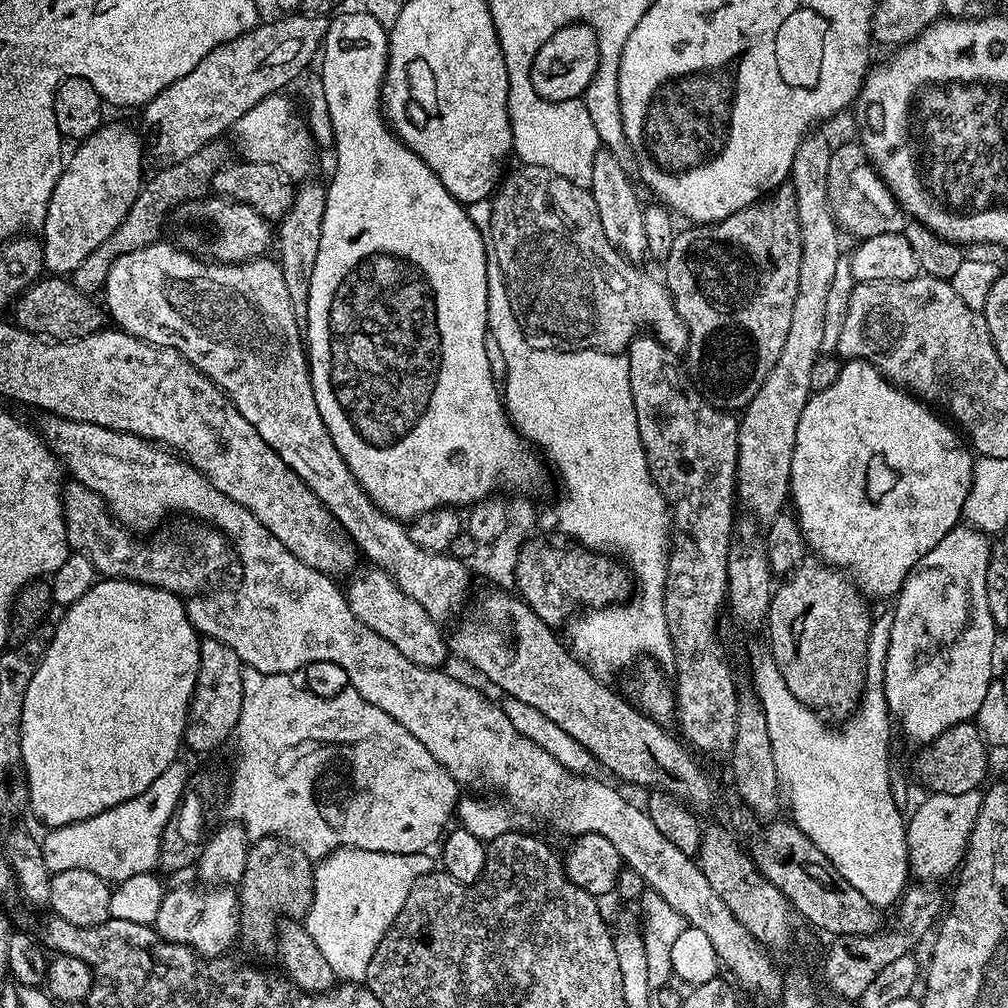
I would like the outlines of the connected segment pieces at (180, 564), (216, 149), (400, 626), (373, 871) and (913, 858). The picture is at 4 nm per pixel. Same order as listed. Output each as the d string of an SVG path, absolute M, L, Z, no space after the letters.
M69 479L63 485L62 495L69 549L90 558L101 577L133 580L191 598L203 593L211 585L208 584L211 580L218 579L234 564L234 549L228 543L228 537L203 520L176 518L165 523L155 534L137 538L114 519L98 493L82 486L77 480Z
M220 142L210 143L198 150L198 154L182 162L161 167L161 172L141 187L118 230L114 230L114 234L106 238L106 242L102 242L98 250L94 250L94 254L86 254L85 260L70 273L73 286L89 294L99 293L110 274L110 248L129 248L133 252L157 243L161 239L160 231L163 230L164 224L166 228L166 217L169 213L188 200L201 199L209 191L214 174L226 163L222 145Z
M372 566L369 569L369 572L357 571L351 577L353 580L349 582L348 588L346 584L350 610L354 610L357 618L366 626L370 626L370 630L382 634L382 638L386 638L390 646L398 646L398 650L402 650L402 654L406 654L410 662L423 668L440 668L443 660L449 659L450 656L445 637L443 635L440 637L441 625L432 620L430 614L426 614L426 610L422 610L422 606L414 602L414 598L404 593L384 573L383 568Z
M339 848L337 852L332 852L329 856L325 856L323 860L315 865L312 873L314 880L312 904L308 908L306 927L310 938L314 938L314 946L318 946L318 950L322 950L322 954L326 957L326 962L330 962L330 970L334 970L334 974L341 981L360 982L364 980L366 970L370 966L370 958L374 958L374 950L378 950L378 942L382 942L386 930L390 930L390 926L398 918L402 906L406 906L406 894L410 894L410 886L414 886L414 882L419 876L424 876L427 872L433 871L434 860L432 864L430 857L431 855L419 852L415 852L414 854L386 854L385 852L371 852L370 850L362 850L361 848Z
M976 788L966 794L933 792L925 796L925 800L917 806L916 813L906 820L908 866L917 881L941 882L964 863L964 852L968 849L974 818L978 818L982 792Z

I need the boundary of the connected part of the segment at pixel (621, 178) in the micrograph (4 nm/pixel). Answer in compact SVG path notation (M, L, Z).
M601 150L594 156L594 178L590 191L594 198L594 206L598 206L598 218L602 218L602 230L606 230L606 238L610 238L613 246L620 249L629 260L640 262L648 252L645 205L640 204L640 196L636 193L637 185L634 180L632 185L632 180L620 160L623 159L617 153L607 150Z

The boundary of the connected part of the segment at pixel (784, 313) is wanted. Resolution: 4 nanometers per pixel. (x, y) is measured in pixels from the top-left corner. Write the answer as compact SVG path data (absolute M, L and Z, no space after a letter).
M785 182L779 188L773 188L767 194L761 195L750 206L730 214L730 218L722 218L713 224L697 224L688 229L677 231L674 242L670 246L670 254L663 257L664 273L662 279L668 286L668 293L672 295L674 306L686 322L688 331L688 350L686 353L686 367L689 376L715 408L725 410L743 410L745 406L762 390L762 382L766 382L766 374L774 370L774 362L778 362L778 354L782 354L782 345L786 343L786 334L790 331L790 318L794 315L794 298L798 298L798 268L802 262L802 230L798 222L798 202L796 201L796 187Z

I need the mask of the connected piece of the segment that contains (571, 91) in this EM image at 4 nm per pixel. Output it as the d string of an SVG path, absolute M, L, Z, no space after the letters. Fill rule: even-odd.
M571 24L546 38L532 63L534 90L547 100L578 100L598 70L598 38L588 24Z

